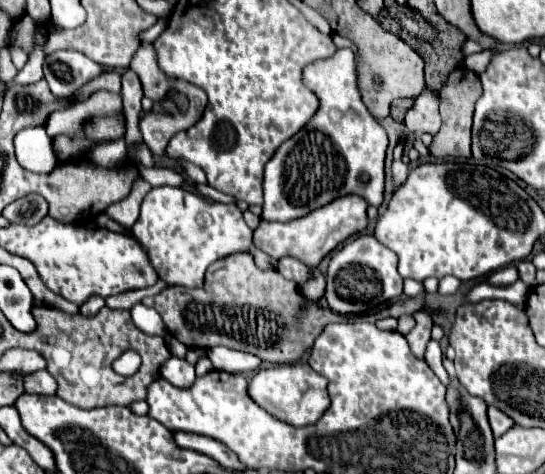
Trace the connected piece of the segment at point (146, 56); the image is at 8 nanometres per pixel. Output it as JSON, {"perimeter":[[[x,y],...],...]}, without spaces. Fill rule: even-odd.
{"perimeter":[[[144,42],[144,44],[136,50],[136,54],[134,54],[134,58],[132,58],[132,62],[130,62],[128,68],[138,74],[140,82],[142,82],[144,96],[148,96],[148,98],[158,98],[158,100],[160,100],[160,98],[164,98],[166,92],[172,88],[172,86],[170,86],[172,80],[168,80],[168,78],[158,70],[158,66],[156,66],[156,62],[154,62],[154,48],[152,48],[152,44],[148,44],[148,42]]]}

